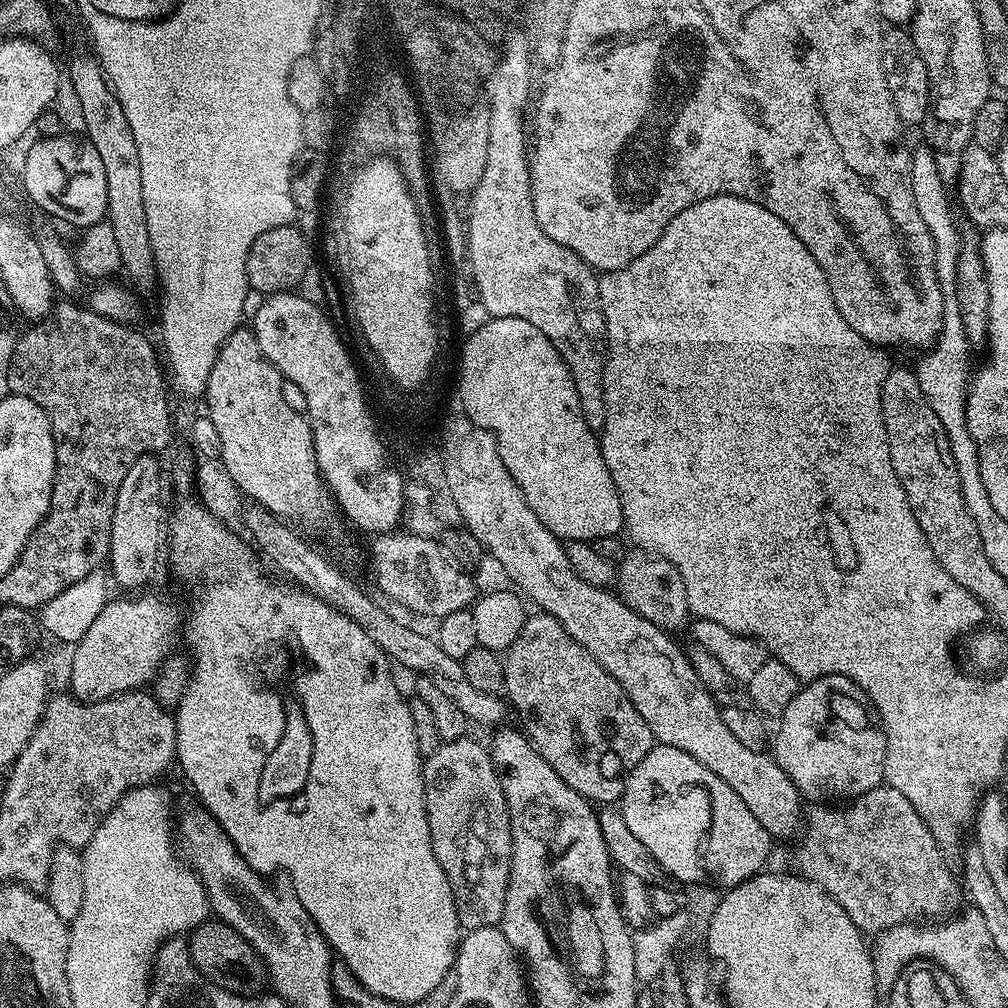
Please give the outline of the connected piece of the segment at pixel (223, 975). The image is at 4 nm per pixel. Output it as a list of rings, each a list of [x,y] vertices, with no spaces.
[[[209,918],[193,928],[187,937],[190,958],[194,966],[214,986],[239,996],[259,996],[269,983],[268,970],[264,967],[264,959],[234,930],[221,920]]]

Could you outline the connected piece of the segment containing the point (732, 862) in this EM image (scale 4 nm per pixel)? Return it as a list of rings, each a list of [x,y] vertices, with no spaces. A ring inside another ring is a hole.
[[[656,744],[634,766],[624,784],[624,795],[618,804],[626,818],[626,826],[638,837],[638,842],[654,854],[654,858],[673,881],[681,880],[684,886],[711,885],[717,890],[727,890],[746,882],[751,876],[765,871],[768,855],[772,852],[774,837],[760,825],[758,818],[750,814],[746,802],[718,778],[718,774],[706,770],[698,758],[690,758],[686,750],[674,746]]]

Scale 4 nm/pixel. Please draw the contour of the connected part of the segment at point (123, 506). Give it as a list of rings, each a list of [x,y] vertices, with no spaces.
[[[153,453],[135,460],[118,488],[114,515],[111,519],[108,570],[113,580],[124,590],[144,585],[152,576],[162,546],[162,506],[160,504],[160,466]]]

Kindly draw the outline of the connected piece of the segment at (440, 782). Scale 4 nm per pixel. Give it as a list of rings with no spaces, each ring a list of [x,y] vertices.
[[[466,735],[457,740],[437,743],[437,748],[429,756],[427,753],[423,761],[424,805],[430,826],[430,842],[434,858],[438,858],[446,874],[446,882],[450,882],[454,906],[458,910],[458,922],[464,930],[495,928],[499,925],[512,861],[512,827],[506,806],[506,794],[502,794],[502,784],[498,782],[491,751],[472,739],[471,735]]]

